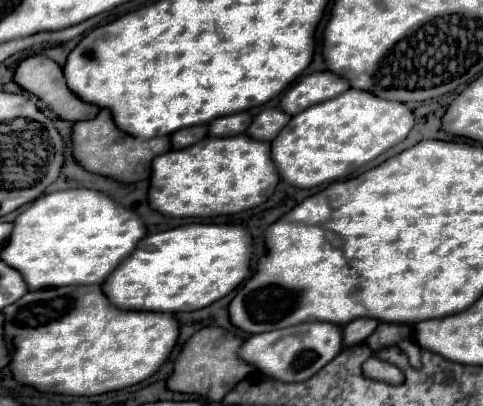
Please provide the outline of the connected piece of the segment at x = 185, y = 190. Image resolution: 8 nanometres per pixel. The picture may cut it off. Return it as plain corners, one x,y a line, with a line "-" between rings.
247,135
237,137
219,137
219,139
203,139
191,147
179,151
167,151
153,159
151,163
151,181
147,201
149,207
163,217
219,217
219,215
235,215
247,209
253,209
265,203
279,183
275,165
269,157
269,143
255,141

